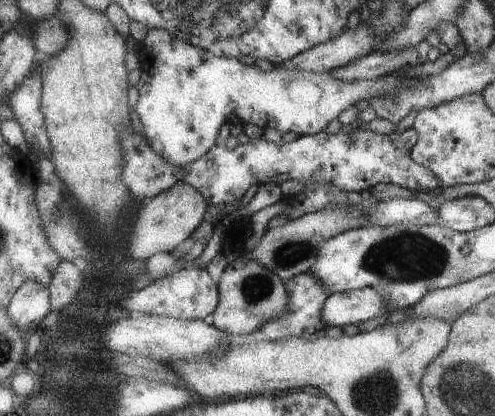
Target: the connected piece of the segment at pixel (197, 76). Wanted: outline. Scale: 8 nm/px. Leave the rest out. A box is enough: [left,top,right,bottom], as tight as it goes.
[133,29,403,167]

